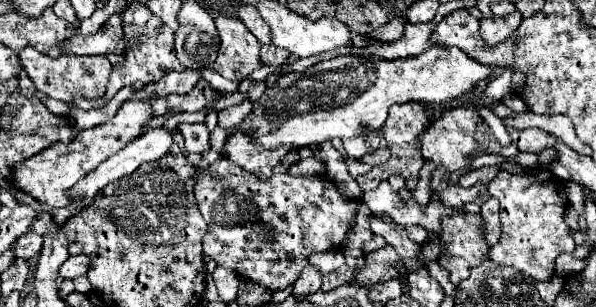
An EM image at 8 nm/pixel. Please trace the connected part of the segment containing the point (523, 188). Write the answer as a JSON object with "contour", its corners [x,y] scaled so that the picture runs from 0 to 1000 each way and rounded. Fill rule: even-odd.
{"contour":[[[839,557],[826,590],[822,590],[822,635],[839,648],[839,713],[842,713],[842,772],[839,785],[822,811],[822,844],[839,857],[839,863],[852,863],[862,870],[869,883],[886,889],[889,902],[896,902],[899,915],[919,915],[930,889],[930,844],[940,824],[956,824],[963,818],[966,792],[963,779],[953,765],[953,733],[946,726],[946,681],[953,668],[953,648],[946,655],[940,622],[936,622],[936,596],[933,577],[923,557],[896,557],[886,570],[859,570],[852,557]]]}

